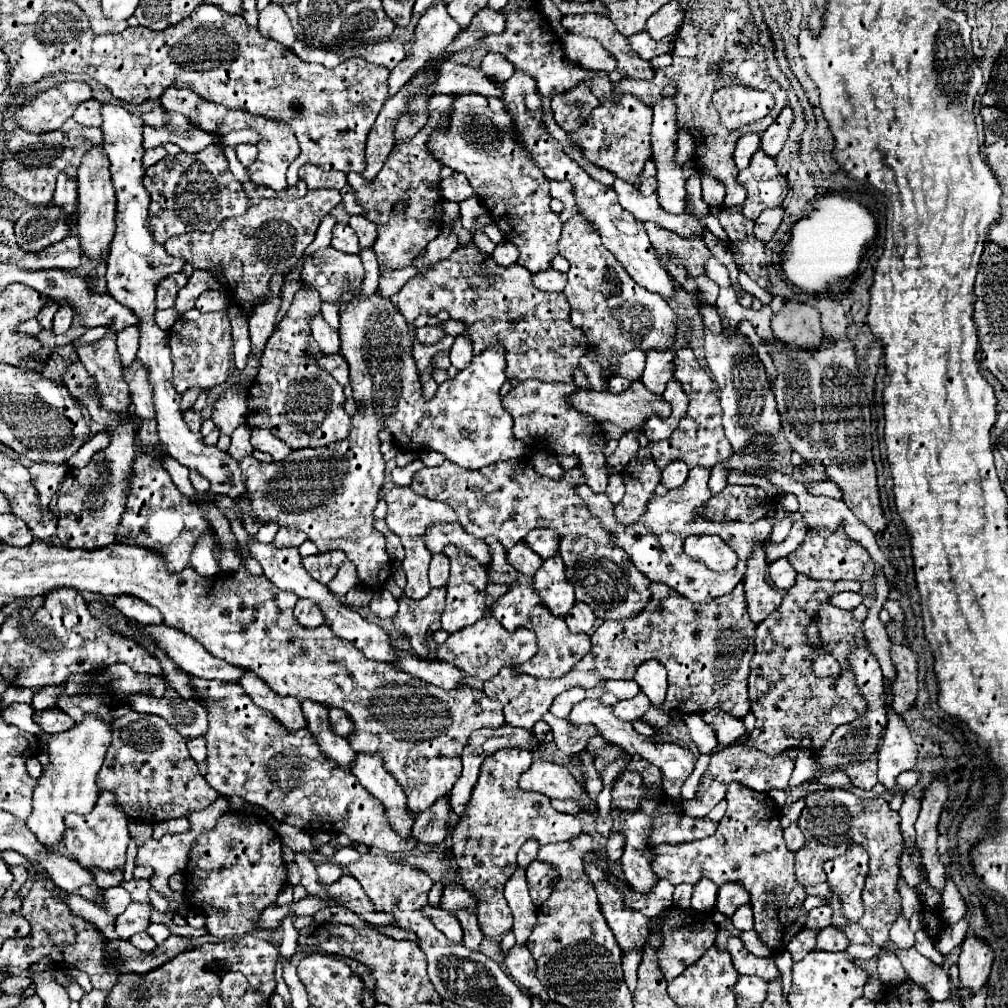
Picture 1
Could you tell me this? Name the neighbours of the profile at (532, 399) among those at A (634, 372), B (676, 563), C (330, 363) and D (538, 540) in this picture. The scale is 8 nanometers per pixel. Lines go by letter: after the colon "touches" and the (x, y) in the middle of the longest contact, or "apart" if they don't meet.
A: apart
B: touches (592, 489)
C: apart
D: apart

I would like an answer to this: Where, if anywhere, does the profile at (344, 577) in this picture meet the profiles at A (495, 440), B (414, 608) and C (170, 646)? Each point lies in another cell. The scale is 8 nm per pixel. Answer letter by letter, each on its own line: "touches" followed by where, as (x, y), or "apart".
A: touches (356, 570)
B: apart
C: apart

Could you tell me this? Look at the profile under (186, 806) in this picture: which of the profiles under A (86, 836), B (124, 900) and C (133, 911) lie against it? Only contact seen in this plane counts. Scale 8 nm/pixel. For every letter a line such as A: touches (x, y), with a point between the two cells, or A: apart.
A: touches (117, 800)
B: apart
C: apart

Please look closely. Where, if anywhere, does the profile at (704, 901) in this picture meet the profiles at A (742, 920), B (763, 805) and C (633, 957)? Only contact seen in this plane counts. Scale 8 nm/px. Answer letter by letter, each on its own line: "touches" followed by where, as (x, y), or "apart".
A: apart
B: touches (708, 879)
C: apart

